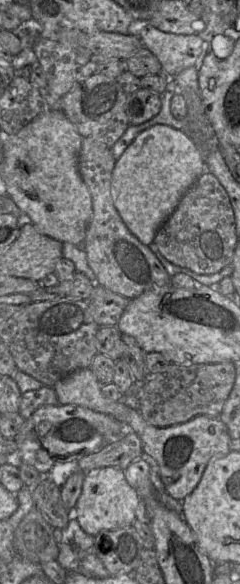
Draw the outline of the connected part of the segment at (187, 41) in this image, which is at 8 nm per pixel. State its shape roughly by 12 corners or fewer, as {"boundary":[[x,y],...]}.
{"boundary":[[149,20],[129,32],[157,57],[170,78],[194,66],[198,34],[163,32]]}

